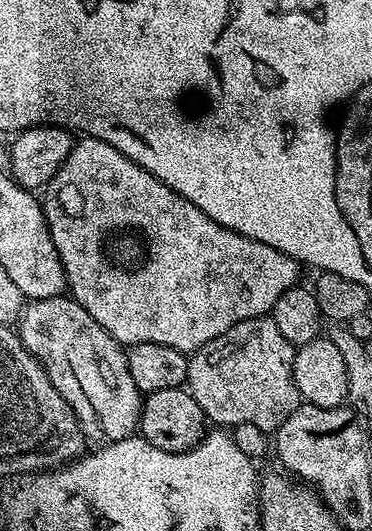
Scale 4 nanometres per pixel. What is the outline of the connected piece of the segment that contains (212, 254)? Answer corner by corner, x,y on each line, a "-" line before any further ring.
88,136
74,141
73,150
67,156
65,163
55,172
55,176
49,181
48,186
43,190
43,205
45,208
45,219
47,228
51,232
51,240
55,240
55,248
59,252
59,260
63,264
65,273
65,284
68,293
82,306
91,312
91,316
102,328
108,332
116,342
124,344
126,347
135,344
150,342
151,344
167,344
167,348
182,350
187,356
192,355
194,350
203,348
212,338
218,338
223,332
227,332
235,324
239,324
248,318
263,318
272,311
273,305
291,287
298,285
297,278
303,273
302,267
291,256
263,244
259,240
251,240
207,216
191,200
179,196
163,180
151,176
139,164
135,164
123,152
111,148
98,138

